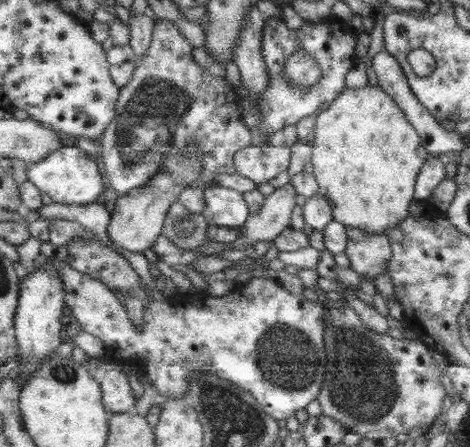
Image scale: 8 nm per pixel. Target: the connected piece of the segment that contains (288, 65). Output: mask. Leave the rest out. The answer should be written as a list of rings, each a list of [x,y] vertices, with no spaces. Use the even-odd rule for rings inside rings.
[[[297,47],[283,61],[283,78],[295,88],[311,88],[313,84],[319,82],[321,69],[309,53],[305,53],[305,51],[301,51],[300,47]]]

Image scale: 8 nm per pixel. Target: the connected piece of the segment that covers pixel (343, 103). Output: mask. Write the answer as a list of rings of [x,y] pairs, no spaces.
[[[363,81],[360,87],[343,87],[335,96],[335,99],[326,104],[325,108],[319,111],[315,116],[315,125],[311,129],[314,133],[311,147],[311,160],[310,164],[313,168],[312,176],[317,184],[317,193],[327,200],[329,207],[331,207],[331,220],[342,224],[344,227],[355,227],[358,231],[365,232],[366,234],[383,234],[385,228],[392,227],[394,224],[400,223],[403,217],[407,215],[407,209],[411,199],[414,198],[414,183],[424,164],[428,152],[425,151],[420,144],[419,136],[414,132],[414,129],[409,125],[403,112],[398,108],[398,105],[393,101],[379,85],[371,86],[366,85]]]

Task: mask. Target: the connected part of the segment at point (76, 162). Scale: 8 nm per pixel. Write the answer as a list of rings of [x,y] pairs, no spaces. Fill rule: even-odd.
[[[73,143],[53,152],[43,161],[30,164],[27,170],[27,181],[33,182],[45,192],[52,201],[61,204],[87,204],[95,202],[101,194],[105,194],[108,186],[100,161],[87,156],[81,148]]]

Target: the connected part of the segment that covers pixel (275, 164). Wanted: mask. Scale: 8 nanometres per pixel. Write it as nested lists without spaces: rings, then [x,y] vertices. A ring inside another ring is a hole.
[[[269,143],[243,148],[235,154],[236,174],[251,180],[255,185],[269,183],[279,173],[287,171],[289,150],[282,144],[272,146]]]

